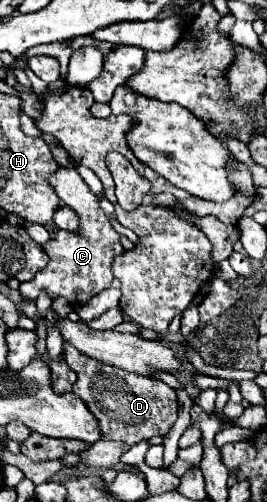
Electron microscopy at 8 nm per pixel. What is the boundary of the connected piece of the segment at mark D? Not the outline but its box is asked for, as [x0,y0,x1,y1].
[63,343,179,445]

